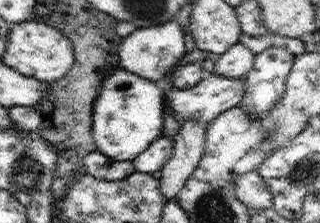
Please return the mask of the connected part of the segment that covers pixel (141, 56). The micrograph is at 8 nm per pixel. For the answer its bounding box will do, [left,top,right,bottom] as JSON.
[120,21,186,81]

